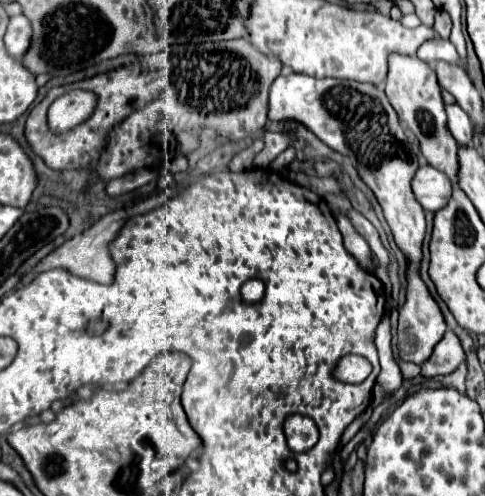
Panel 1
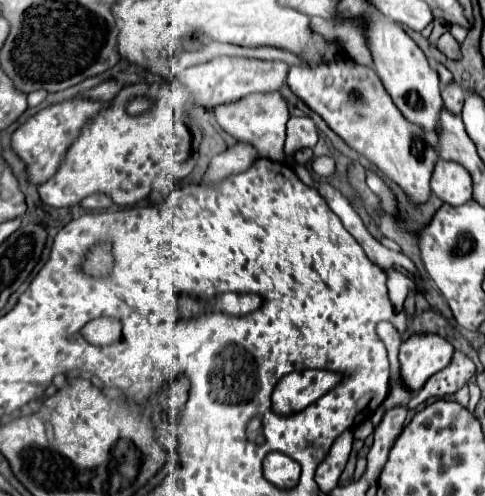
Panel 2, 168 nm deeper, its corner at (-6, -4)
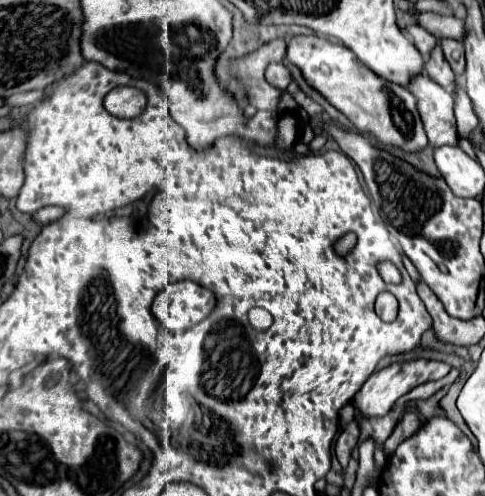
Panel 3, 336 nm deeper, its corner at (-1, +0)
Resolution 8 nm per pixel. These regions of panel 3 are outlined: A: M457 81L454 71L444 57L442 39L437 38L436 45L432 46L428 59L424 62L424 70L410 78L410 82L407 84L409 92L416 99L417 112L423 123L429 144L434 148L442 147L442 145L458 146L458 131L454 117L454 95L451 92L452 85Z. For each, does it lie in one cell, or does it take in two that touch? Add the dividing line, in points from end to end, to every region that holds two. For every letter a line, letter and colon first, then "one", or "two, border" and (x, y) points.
A: two, border (424, 70), (430, 78), (450, 89)

